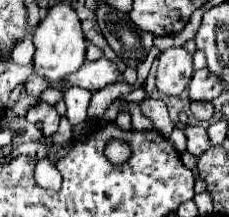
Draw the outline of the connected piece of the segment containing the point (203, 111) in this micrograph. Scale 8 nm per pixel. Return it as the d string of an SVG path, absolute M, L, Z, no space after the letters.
M193 101L191 103L191 113L195 119L199 121L207 121L213 117L213 105L205 103L205 101Z

